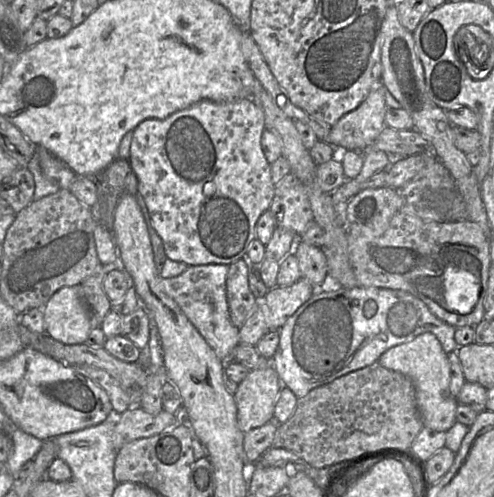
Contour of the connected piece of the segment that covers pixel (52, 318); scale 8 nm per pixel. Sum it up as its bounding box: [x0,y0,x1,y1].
[43,286,94,345]

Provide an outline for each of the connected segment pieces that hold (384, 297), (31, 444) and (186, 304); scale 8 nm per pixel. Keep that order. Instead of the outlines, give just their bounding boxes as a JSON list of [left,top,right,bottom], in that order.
[[272,283,459,399],[3,427,44,478],[161,264,240,364]]

